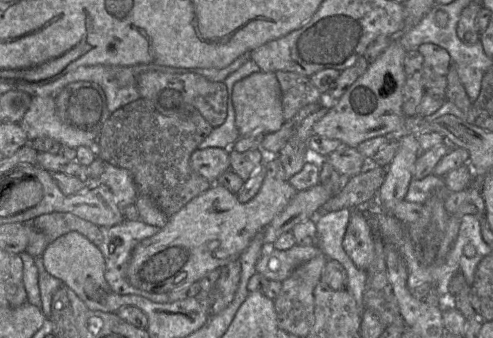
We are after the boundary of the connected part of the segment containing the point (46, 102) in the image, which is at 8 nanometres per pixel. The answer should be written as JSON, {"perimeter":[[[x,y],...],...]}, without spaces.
{"perimeter":[[[54,96],[32,98],[19,125],[26,133],[29,143],[41,137],[49,137],[61,146],[75,149],[88,146],[96,149],[97,140],[94,140],[91,133],[76,130],[59,119]]]}

